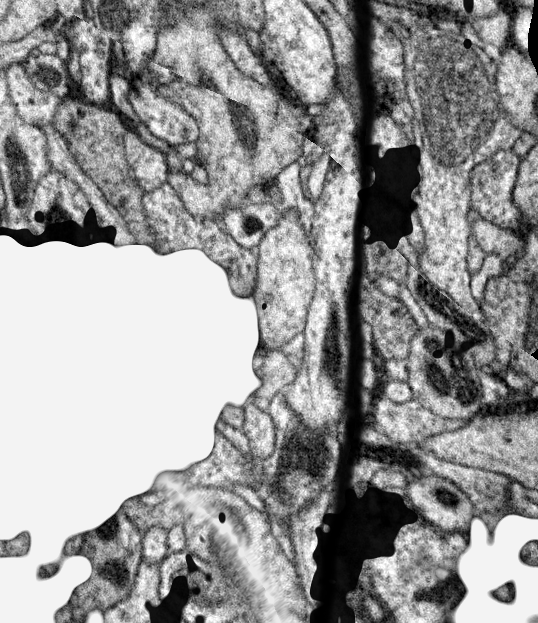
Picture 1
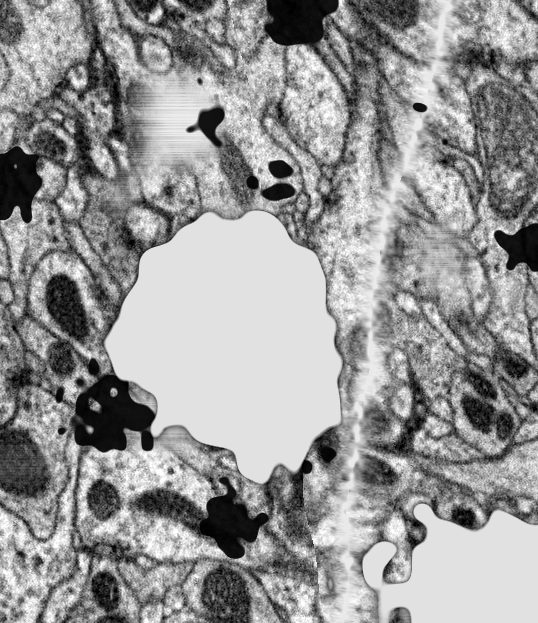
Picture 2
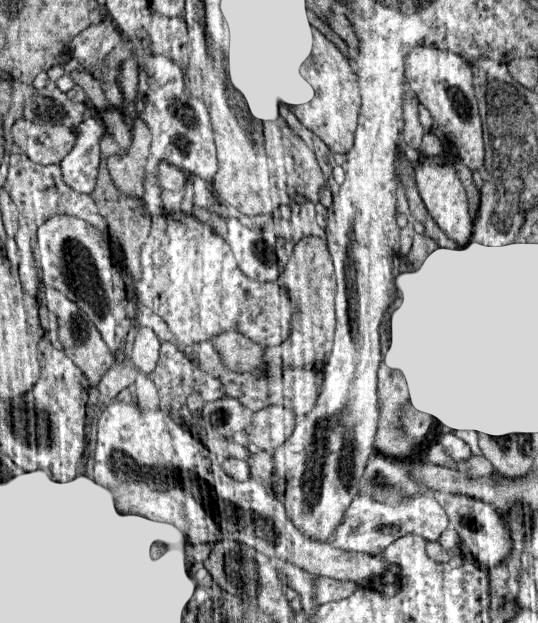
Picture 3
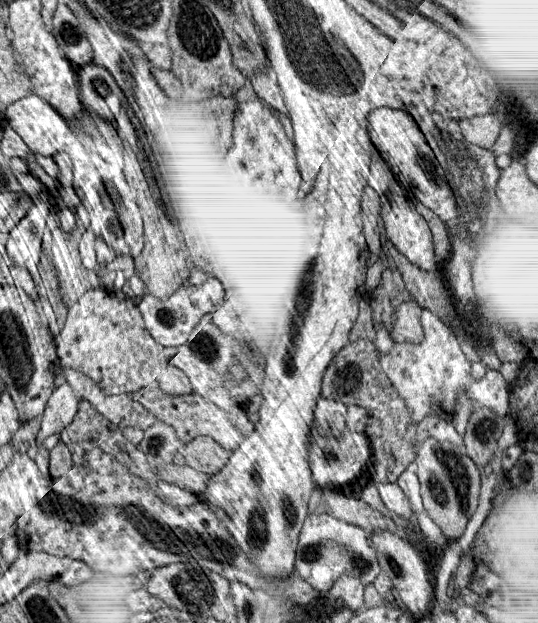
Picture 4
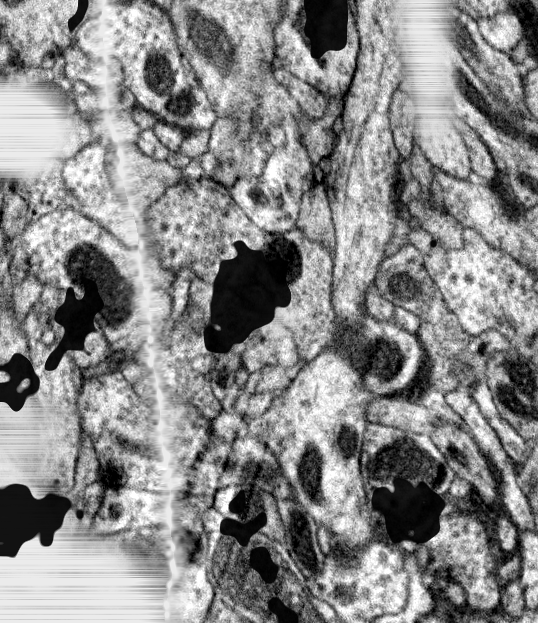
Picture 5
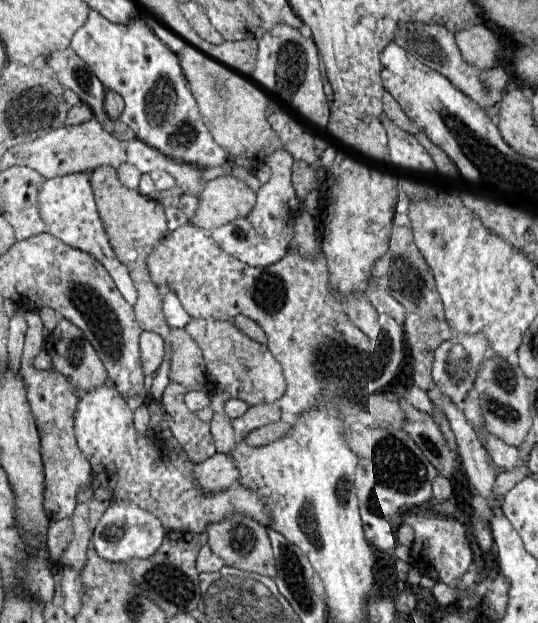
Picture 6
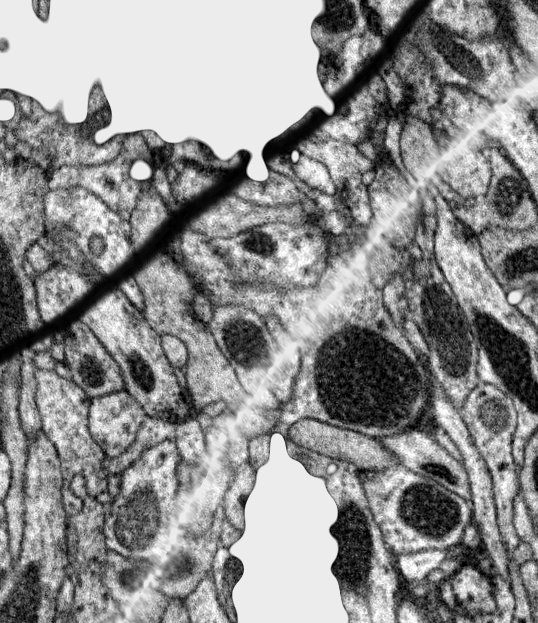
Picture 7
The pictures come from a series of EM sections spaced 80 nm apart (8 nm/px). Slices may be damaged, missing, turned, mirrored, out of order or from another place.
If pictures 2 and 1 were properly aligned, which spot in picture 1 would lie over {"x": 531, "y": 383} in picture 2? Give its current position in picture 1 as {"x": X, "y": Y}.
{"x": 498, "y": 354}

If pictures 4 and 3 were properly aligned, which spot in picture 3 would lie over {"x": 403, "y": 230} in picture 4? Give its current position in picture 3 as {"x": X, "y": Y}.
{"x": 433, "y": 189}

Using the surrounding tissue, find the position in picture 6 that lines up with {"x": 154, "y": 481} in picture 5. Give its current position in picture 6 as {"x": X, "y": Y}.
{"x": 148, "y": 505}

